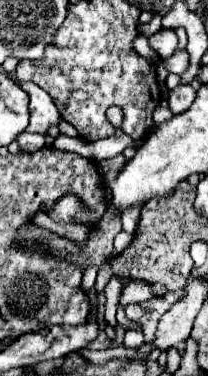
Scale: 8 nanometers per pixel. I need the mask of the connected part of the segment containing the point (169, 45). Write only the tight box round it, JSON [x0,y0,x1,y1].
[148,29,178,59]

